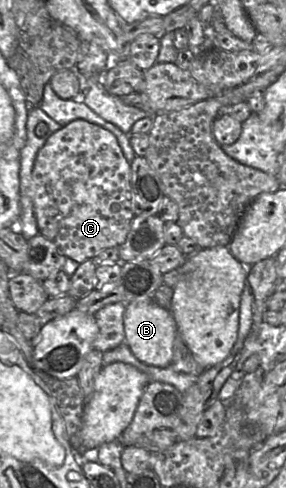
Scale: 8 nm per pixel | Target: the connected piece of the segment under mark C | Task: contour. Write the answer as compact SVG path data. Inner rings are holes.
M74 120L52 133L38 151L31 174L31 200L38 231L66 257L77 263L91 260L99 251L119 247L130 230L132 187L130 164L115 136L85 120Z

